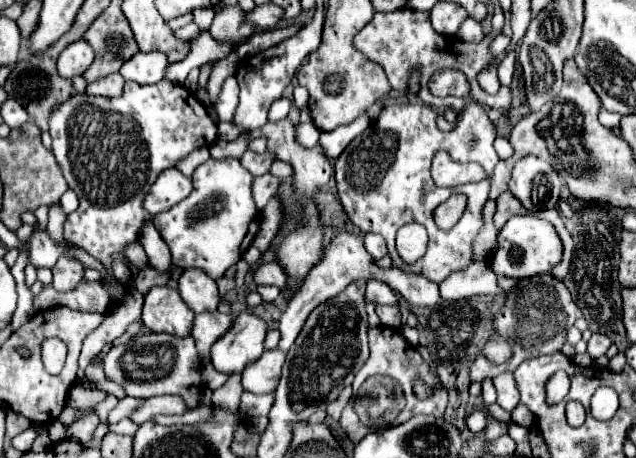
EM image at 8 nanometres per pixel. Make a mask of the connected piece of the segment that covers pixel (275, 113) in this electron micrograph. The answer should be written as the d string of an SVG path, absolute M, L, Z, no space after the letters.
M281 97L279 101L275 101L271 105L271 109L269 109L269 121L279 121L279 119L287 117L289 109L291 109L291 101L285 99L285 97Z

